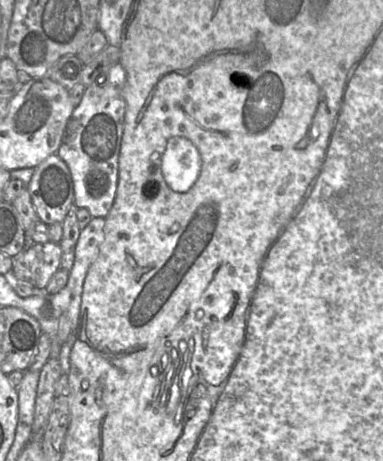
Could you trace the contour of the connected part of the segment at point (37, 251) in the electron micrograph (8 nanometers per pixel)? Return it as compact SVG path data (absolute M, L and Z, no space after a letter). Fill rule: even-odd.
M30 243L12 257L10 279L25 281L34 289L44 291L52 276L60 269L63 250L59 243Z

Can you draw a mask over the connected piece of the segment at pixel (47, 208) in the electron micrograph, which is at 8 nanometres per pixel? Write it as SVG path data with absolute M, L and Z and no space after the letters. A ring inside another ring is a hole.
M56 153L34 168L26 188L35 211L44 224L62 223L74 205L71 172Z

